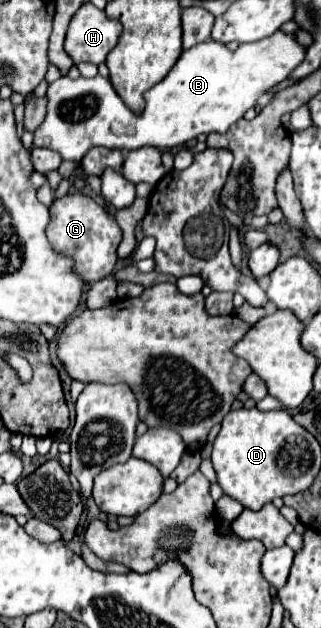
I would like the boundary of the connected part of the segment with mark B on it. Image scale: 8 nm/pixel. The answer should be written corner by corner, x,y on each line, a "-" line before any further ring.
276,31
274,35
254,41
254,43
244,43
236,51
230,51
226,45
204,41
192,49
186,49
176,65
168,71
168,75
150,87
144,93
146,107
140,113
130,111
126,103
120,99
120,95
114,91
112,83
108,77
102,77
100,73
92,79
78,77
60,77
48,87
50,93
50,111
46,113
44,123
36,129
34,133
34,147
44,147
58,151
64,161
74,161
80,163
82,157
92,149
92,147
106,147
106,149
140,149
144,145
158,147
158,149
172,149
186,145
186,141
196,139
198,135
208,135
208,133
224,133
232,123
242,119
242,115
256,105
258,97
264,95
270,87
278,85
280,81
286,79
290,71
294,71
300,65
300,59
304,59
304,47
296,43
294,35
286,35
282,31

